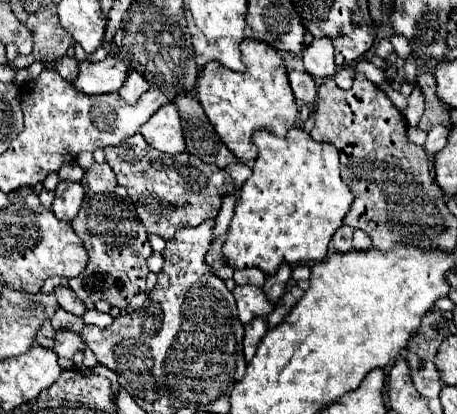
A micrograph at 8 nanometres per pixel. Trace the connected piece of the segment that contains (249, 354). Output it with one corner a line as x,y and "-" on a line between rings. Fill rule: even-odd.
256,318
252,322
246,324
246,332
244,332
244,356
246,362
250,362
256,354
256,346
260,342
260,338
268,332
268,324
264,318

